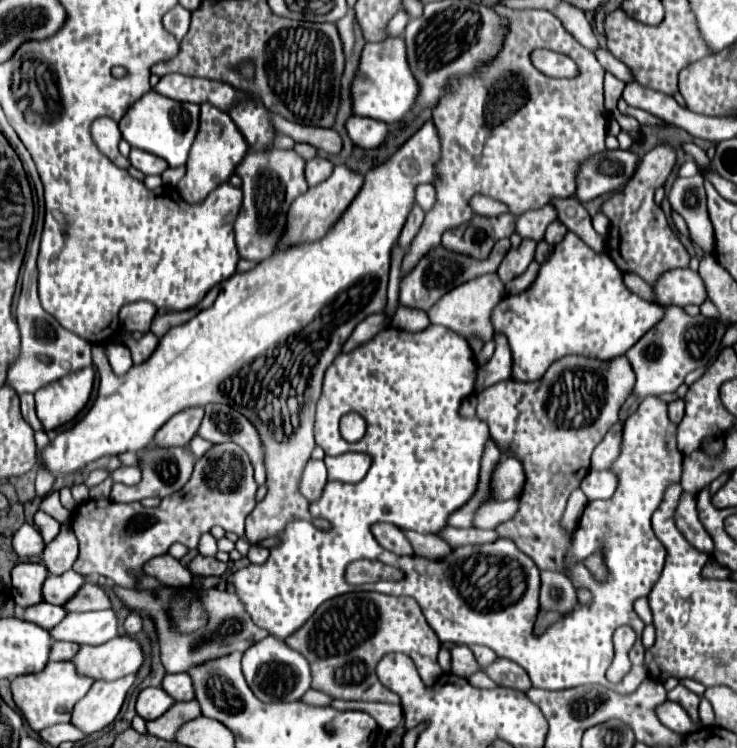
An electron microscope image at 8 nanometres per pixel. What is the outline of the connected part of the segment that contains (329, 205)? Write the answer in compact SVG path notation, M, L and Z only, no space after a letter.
M346 164L334 166L334 172L328 180L322 184L310 188L306 194L294 200L294 208L290 208L290 224L286 228L286 236L282 236L282 244L290 244L290 240L316 240L318 236L324 236L328 228L342 216L342 212L350 206L350 202L356 198L364 184L364 176Z

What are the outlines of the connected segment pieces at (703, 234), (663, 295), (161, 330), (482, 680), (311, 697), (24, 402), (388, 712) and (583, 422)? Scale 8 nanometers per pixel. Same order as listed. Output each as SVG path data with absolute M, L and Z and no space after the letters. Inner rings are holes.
M696 174L694 178L678 178L670 190L668 200L672 204L672 210L676 210L686 220L694 242L706 252L712 252L714 230L708 218L706 192L702 182L702 174Z
M674 268L668 272L662 272L652 284L654 298L658 304L664 306L686 306L696 304L700 306L706 300L706 288L698 272L692 272L688 268Z
M190 308L190 310L184 310L184 312L172 312L172 314L158 314L152 322L152 332L162 338L170 328L178 326L178 324L184 324L188 322L190 318L194 318L198 314L198 308Z
M484 670L474 672L474 674L468 678L468 682L470 682L472 686L478 686L478 688L494 688L494 686L496 686L496 682L490 680L490 676L488 676Z
M310 690L310 692L306 692L306 696L302 696L302 700L306 702L306 704L314 704L314 706L330 706L332 704L332 696L326 696L324 692L320 692L320 690Z
M21 394L20 398L20 409L22 416L34 430L40 430L42 424L36 416L36 410L34 410L34 394Z
M334 700L332 704L334 708L340 708L340 710L364 710L368 712L370 716L374 716L374 720L378 722L378 726L384 730L384 732L390 732L394 730L404 714L402 714L402 706L398 704L386 704L386 702L342 702L342 700Z
M564 356L564 358L556 360L556 362L548 368L548 372L542 376L542 380L538 380L538 382L502 380L502 382L496 382L496 384L492 384L492 386L488 386L488 388L484 388L484 390L478 392L478 396L476 396L476 398L478 398L476 416L478 416L480 420L486 420L486 422L488 422L488 426L490 426L490 436L492 436L502 448L512 450L512 452L516 454L516 458L522 462L524 472L526 472L526 484L524 484L524 490L522 490L522 494L520 494L520 510L518 510L518 514L514 516L514 520L510 520L510 522L506 522L506 524L500 524L500 526L496 528L496 532L498 532L500 536L506 536L506 538L514 540L516 546L518 546L524 554L528 554L528 556L536 562L536 566L538 566L540 570L556 570L556 572L562 572L562 568L564 568L564 554L566 554L566 550L568 550L568 546L570 546L570 538L572 538L572 536L564 534L562 528L558 528L558 518L562 518L562 512L564 512L564 506L566 506L566 500L568 500L570 492L572 492L574 488L578 488L578 486L580 486L580 480L588 474L592 450L596 448L596 444L600 444L600 440L604 438L604 434L606 434L606 432L610 430L610 426L618 420L620 406L624 404L624 400L626 400L626 396L632 392L632 388L634 388L634 370L632 370L632 366L630 366L630 362L628 362L626 356L616 356L616 358L612 358L612 360L596 360L596 358L588 358L588 356Z

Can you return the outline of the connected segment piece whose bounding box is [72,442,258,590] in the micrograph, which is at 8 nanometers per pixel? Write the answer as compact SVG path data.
M234 442L216 444L199 459L186 488L164 498L158 508L144 508L140 502L116 504L108 498L88 500L74 510L72 530L80 542L80 556L74 570L82 576L100 574L114 580L122 588L134 590L136 578L144 574L144 564L154 556L166 554L174 542L198 548L202 534L214 526L244 536L244 520L256 506L256 490L252 462Z

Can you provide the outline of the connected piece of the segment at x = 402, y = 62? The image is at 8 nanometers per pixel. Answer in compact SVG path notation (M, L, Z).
M386 38L376 44L366 44L360 58L360 70L352 86L354 114L394 124L404 120L420 94L420 84L408 66L404 38Z

